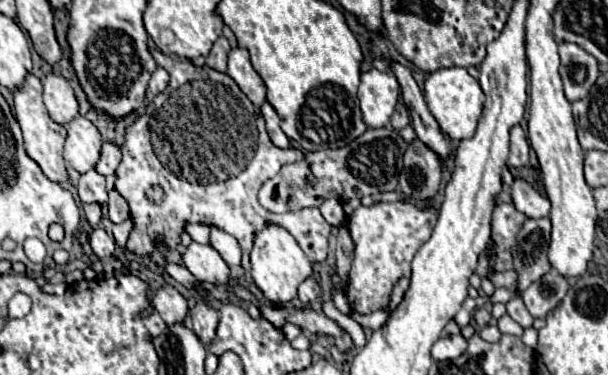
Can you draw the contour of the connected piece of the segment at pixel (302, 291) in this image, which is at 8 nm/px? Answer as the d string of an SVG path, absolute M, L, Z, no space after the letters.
M308 277L308 279L304 279L304 281L300 283L300 287L298 287L298 299L300 299L304 305L314 303L314 301L318 299L318 295L320 295L320 287L318 287L318 283L316 283L312 277Z

